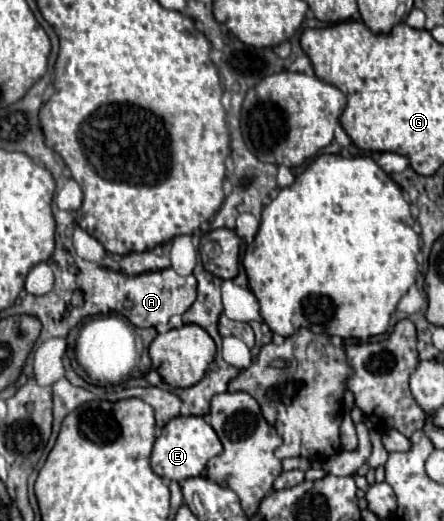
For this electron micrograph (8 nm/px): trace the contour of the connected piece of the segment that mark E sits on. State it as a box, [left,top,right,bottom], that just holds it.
[152,417,222,481]

